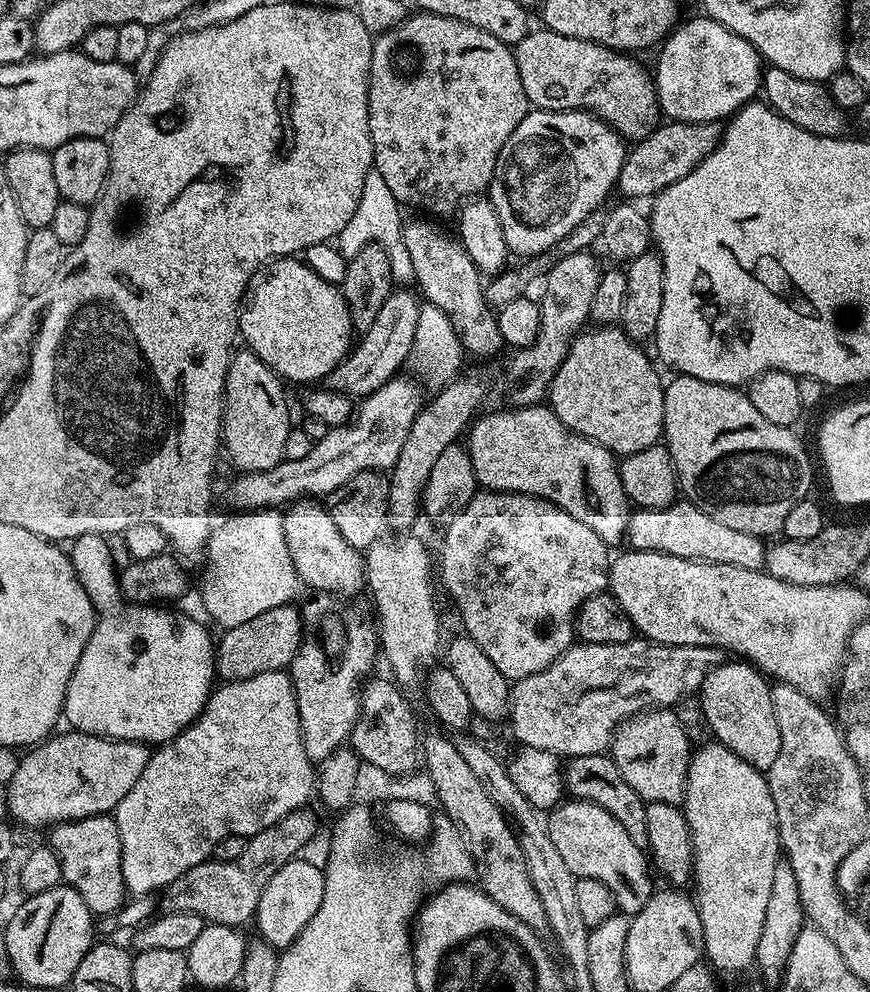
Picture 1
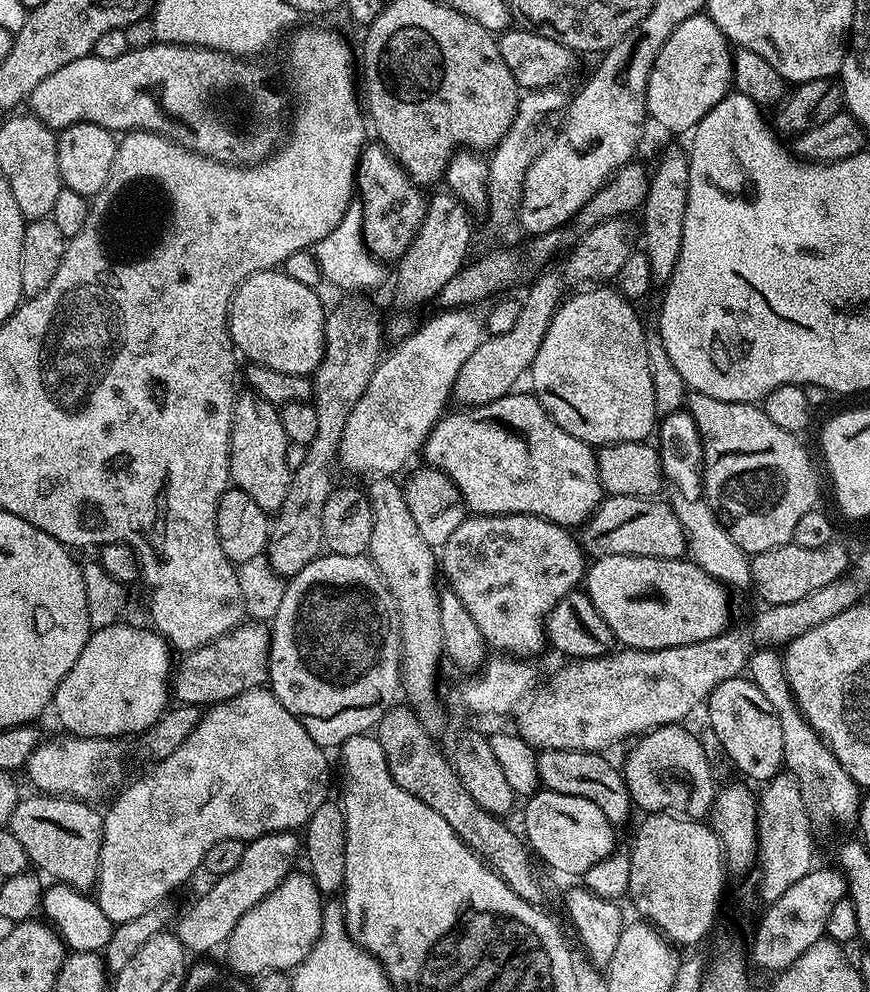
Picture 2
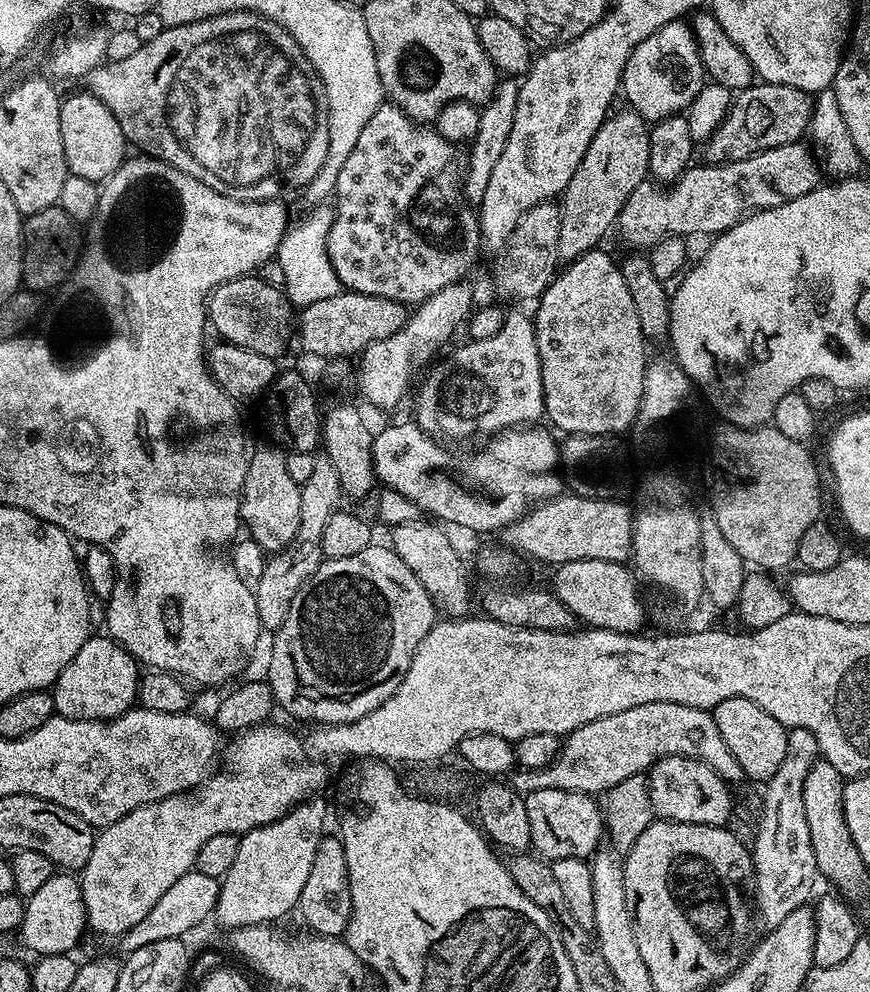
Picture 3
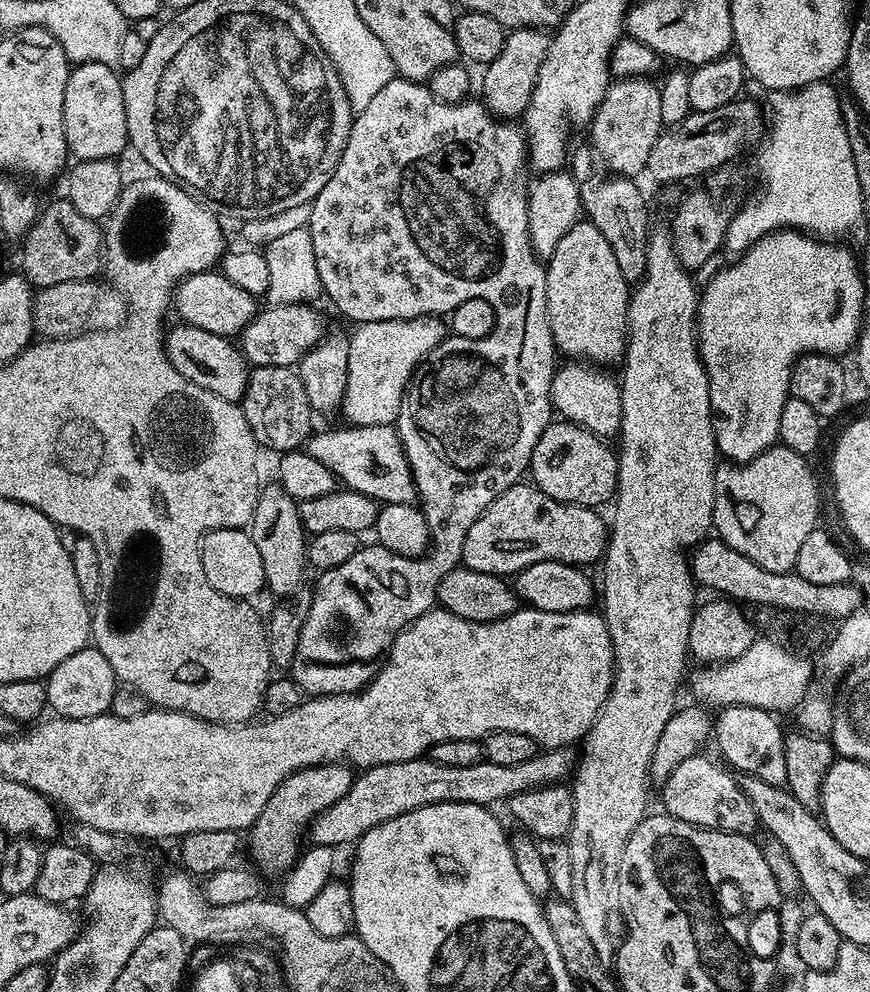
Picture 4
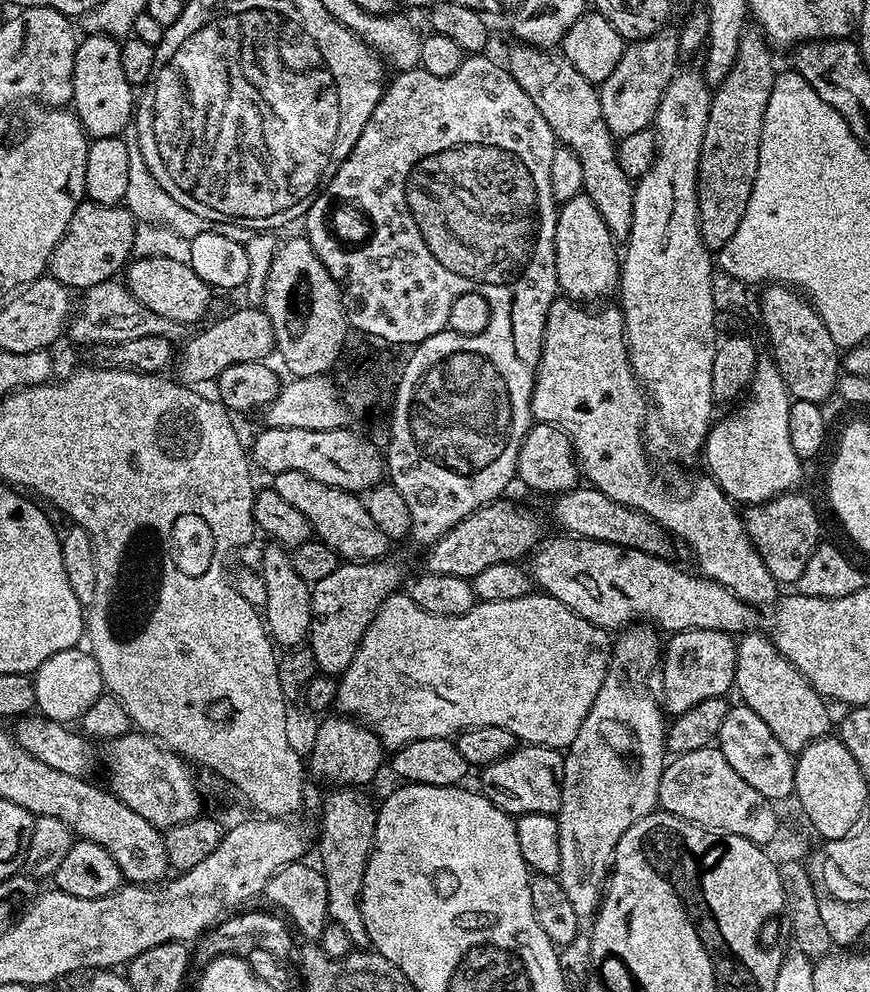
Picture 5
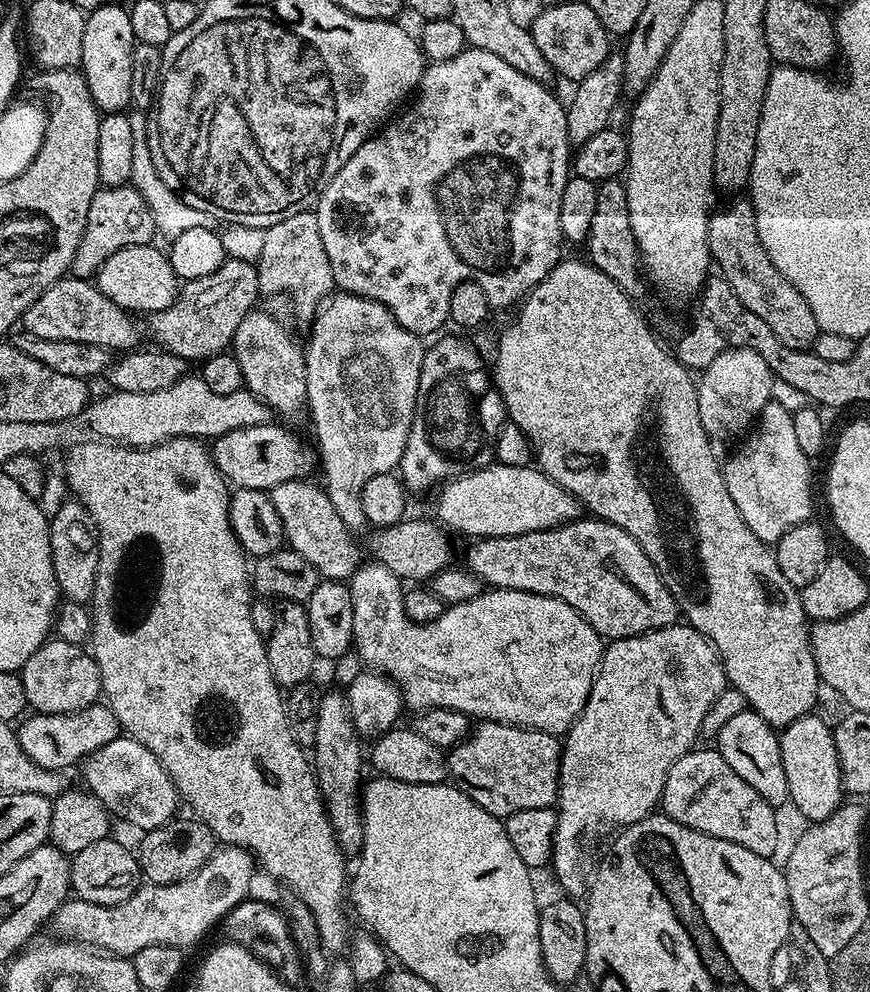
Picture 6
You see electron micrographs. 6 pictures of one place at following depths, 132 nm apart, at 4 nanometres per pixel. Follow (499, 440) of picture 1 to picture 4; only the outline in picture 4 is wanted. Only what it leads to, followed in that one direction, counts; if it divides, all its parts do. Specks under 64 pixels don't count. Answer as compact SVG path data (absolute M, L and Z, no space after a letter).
M391 424L382 426L343 426L338 432L320 432L308 437L306 450L326 466L349 489L386 504L410 504L417 499L416 483L400 441Z

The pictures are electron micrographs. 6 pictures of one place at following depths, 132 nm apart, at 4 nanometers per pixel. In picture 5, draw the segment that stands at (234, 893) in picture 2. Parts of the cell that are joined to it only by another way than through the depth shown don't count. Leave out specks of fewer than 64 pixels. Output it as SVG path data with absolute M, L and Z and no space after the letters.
M328 714L316 728L312 753L306 756L306 768L316 780L325 780L328 786L368 786L386 764L386 749L382 741L366 724L343 714Z

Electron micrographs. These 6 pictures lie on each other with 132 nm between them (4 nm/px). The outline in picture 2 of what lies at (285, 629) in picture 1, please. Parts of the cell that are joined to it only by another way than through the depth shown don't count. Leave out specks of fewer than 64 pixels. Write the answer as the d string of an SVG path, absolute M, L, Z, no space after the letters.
M241 622L225 636L187 653L181 659L184 661L175 665L170 680L171 695L181 704L211 706L226 702L246 690L265 687L271 641L269 629L263 623Z

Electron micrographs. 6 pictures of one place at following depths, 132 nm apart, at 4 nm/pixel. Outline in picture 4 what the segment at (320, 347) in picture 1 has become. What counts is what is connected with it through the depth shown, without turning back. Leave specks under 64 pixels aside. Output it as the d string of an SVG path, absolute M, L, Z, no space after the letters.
M209 270L207 272L199 272L193 276L188 276L181 280L176 286L174 293L174 312L180 315L179 319L190 326L198 326L198 330L210 330L210 334L218 334L229 338L239 337L250 321L255 318L258 311L257 297L246 294L246 290L234 286L234 282L230 282L225 278L223 272L219 270Z

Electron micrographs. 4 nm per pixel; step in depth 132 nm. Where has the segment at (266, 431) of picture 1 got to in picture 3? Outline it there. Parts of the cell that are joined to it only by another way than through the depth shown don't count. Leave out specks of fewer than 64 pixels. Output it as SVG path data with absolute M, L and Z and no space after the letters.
M279 447L260 448L248 458L246 482L240 495L240 519L252 540L264 554L280 552L298 534L298 514L302 514L300 485L286 470L286 455Z

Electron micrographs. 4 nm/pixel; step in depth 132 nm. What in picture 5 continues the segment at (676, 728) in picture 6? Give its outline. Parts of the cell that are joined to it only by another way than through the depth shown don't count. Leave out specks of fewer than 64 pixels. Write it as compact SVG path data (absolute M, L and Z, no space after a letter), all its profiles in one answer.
M718 630L673 632L662 648L662 704L672 716L715 696L727 697L736 682L737 641Z

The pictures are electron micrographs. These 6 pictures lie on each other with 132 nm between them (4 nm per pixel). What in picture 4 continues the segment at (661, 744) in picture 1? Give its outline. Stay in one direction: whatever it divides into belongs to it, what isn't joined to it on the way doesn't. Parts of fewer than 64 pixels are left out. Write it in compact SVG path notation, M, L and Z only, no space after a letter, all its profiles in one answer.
M704 754L686 758L686 762L678 762L674 774L670 774L670 778L662 785L663 811L699 828L752 836L758 828L754 806L750 804L750 798L746 798L746 794L740 789L739 779L727 767L724 768L719 768L714 761L707 760Z

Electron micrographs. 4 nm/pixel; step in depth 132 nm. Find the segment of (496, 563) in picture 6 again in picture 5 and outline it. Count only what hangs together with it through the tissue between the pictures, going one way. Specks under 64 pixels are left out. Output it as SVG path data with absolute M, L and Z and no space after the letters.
M559 534L553 540L545 539L531 553L530 575L535 587L545 596L558 598L574 614L586 618L594 626L605 630L623 630L629 624L651 622L665 633L686 630L718 630L729 634L740 634L751 629L756 620L757 609L737 598L732 589L713 580L705 580L699 574L691 576L680 568L675 568L671 559L651 556L642 550L618 546L610 542L587 540L581 536Z

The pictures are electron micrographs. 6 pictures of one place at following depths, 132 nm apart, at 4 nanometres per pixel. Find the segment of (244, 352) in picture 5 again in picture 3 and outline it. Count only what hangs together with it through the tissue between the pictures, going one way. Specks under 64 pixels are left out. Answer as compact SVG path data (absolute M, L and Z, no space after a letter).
M341 290L334 298L322 298L322 302L314 302L310 306L299 309L298 312L298 344L312 356L328 356L327 358L352 358L369 348L382 338L390 338L407 322L409 309L397 300L387 300L381 296L371 296L361 292Z

